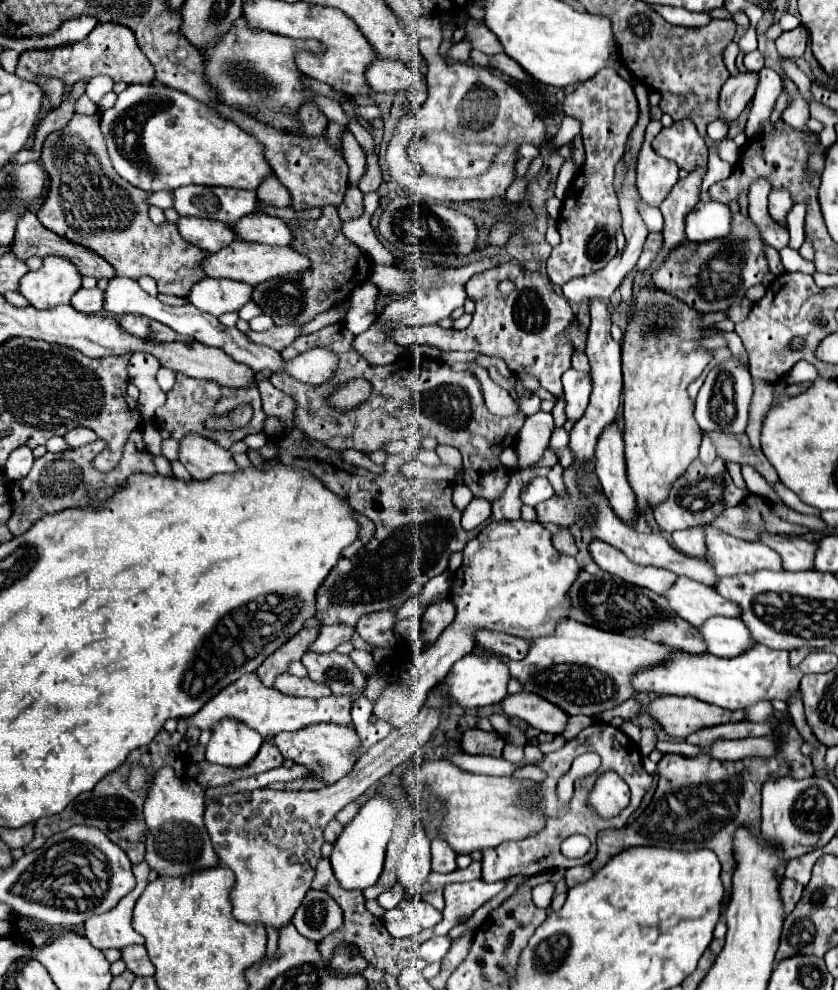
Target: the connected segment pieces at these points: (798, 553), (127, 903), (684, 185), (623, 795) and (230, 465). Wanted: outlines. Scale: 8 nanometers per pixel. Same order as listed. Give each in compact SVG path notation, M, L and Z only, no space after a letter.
M761 533L761 543L769 545L781 555L785 571L813 569L817 543L809 543L805 539L791 535L773 535L773 533Z
M147 861L135 863L133 865L133 875L137 879L137 887L119 901L117 907L111 911L91 917L85 923L85 937L89 943L97 949L123 949L133 943L143 943L143 937L131 927L131 917L133 917L133 907L139 895L143 893L147 885L147 875L149 875L149 865Z
M693 169L693 173L689 173L685 179L679 179L677 185L671 189L669 197L661 203L661 213L665 217L665 229L663 229L663 237L665 237L665 245L663 251L659 253L659 257L655 259L653 267L649 267L649 273L661 265L661 261L667 257L667 253L681 245L685 241L685 213L689 213L689 209L693 209L693 205L697 205L699 201L699 193L701 193L701 181L705 177L707 169Z
M613 771L603 773L603 777L597 779L589 795L589 805L601 817L619 815L627 807L627 803L629 803L629 787Z
M185 437L181 441L181 457L179 461L189 469L189 473L197 481L205 481L213 475L221 473L237 473L239 467L233 461L233 455L219 447L217 443L205 439L205 437Z

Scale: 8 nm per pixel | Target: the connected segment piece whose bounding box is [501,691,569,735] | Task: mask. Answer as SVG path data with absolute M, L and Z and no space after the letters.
M523 691L517 695L507 695L501 705L505 715L523 719L531 727L553 735L563 733L569 719L569 715L561 707L545 701L543 697L537 697L537 693Z

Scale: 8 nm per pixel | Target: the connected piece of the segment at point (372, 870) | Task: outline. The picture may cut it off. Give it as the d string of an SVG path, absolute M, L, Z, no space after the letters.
M375 795L375 797L367 799L361 805L359 813L353 817L353 821L343 827L341 835L333 843L333 853L329 857L333 873L343 889L361 889L363 891L377 883L377 879L383 871L385 847L391 839L397 815L399 815L399 811L389 797Z

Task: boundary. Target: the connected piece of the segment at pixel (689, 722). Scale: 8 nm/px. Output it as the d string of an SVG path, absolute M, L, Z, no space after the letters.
M691 695L657 697L645 707L645 711L651 713L661 723L663 731L675 739L685 739L687 735L709 725L721 725L721 723L747 719L747 713L741 709L729 711L711 703L697 701Z

